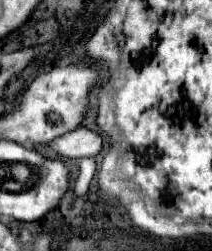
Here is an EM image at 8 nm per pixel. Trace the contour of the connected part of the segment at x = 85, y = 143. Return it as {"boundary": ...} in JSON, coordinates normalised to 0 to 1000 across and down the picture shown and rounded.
{"boundary":[[[373,510],[288,550],[259,550],[241,574],[222,574],[212,606],[231,622],[392,629],[392,622],[458,622],[476,590],[486,590],[486,550],[458,526],[420,510]]]}

